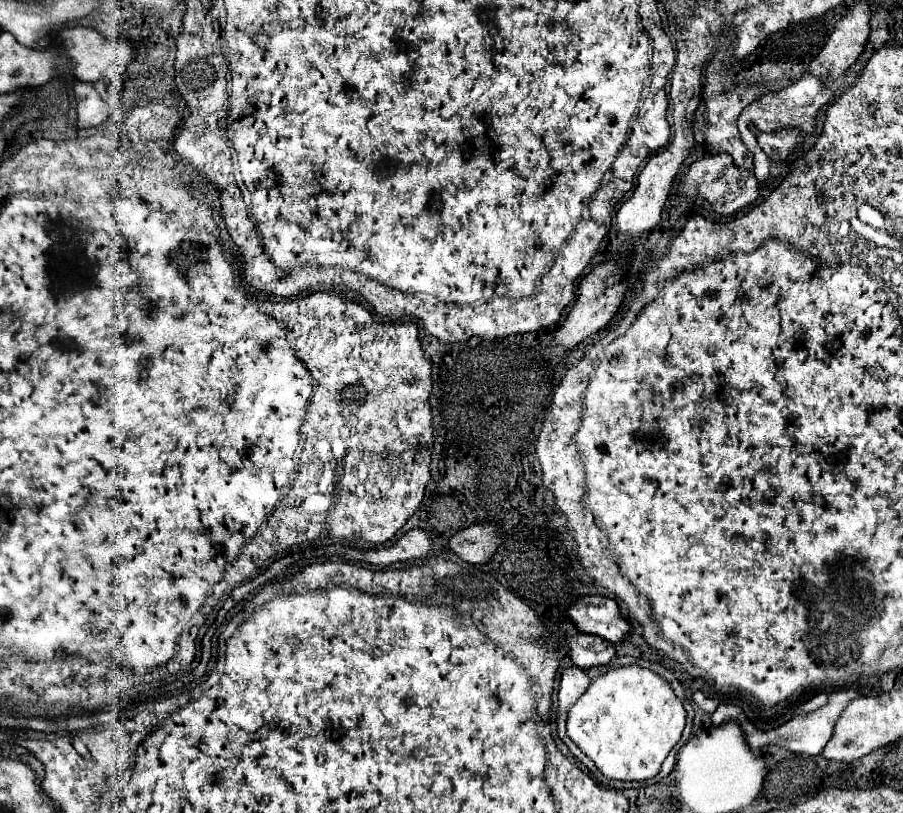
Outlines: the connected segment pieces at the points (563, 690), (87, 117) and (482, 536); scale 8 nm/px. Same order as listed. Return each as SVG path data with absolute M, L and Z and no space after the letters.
M569 667L563 671L561 675L561 683L559 683L559 717L557 717L557 727L559 727L559 737L563 739L563 743L569 747L569 751L599 779L601 785L605 787L613 787L617 789L617 781L611 781L607 779L597 767L595 763L569 739L567 731L565 731L565 715L567 715L567 707L581 695L581 691L585 691L585 687L591 683L591 675L587 669L581 669L581 667Z
M77 81L73 85L73 93L77 93L77 123L75 125L79 129L97 127L109 117L111 105L97 95L91 83Z
M473 525L463 529L461 533L453 535L447 543L447 547L461 557L463 561L471 563L471 565L481 565L487 563L493 553L497 551L499 539L497 539L497 531L495 527L489 525Z

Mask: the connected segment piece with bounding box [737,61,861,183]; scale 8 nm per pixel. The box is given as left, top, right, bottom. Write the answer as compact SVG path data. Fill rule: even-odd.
M857 61L853 67L849 67L839 79L835 81L825 81L821 77L813 77L811 73L805 73L799 81L795 81L791 87L783 89L783 91L777 91L777 93L769 93L757 101L753 101L751 105L747 105L743 111L741 111L741 117L737 119L737 127L739 127L739 133L741 133L741 139L743 143L747 145L747 149L753 153L753 165L755 165L755 177L759 183L765 183L767 179L773 179L773 177L779 177L783 173L783 167L785 163L773 163L765 151L759 147L757 143L757 135L749 129L749 123L755 125L755 129L763 131L763 133L771 133L771 131L781 131L781 129L799 129L801 133L805 135L813 135L815 133L815 117L817 117L817 111L827 105L837 93L841 91L847 91L849 87L853 87L853 83L857 81L859 77L859 63Z

